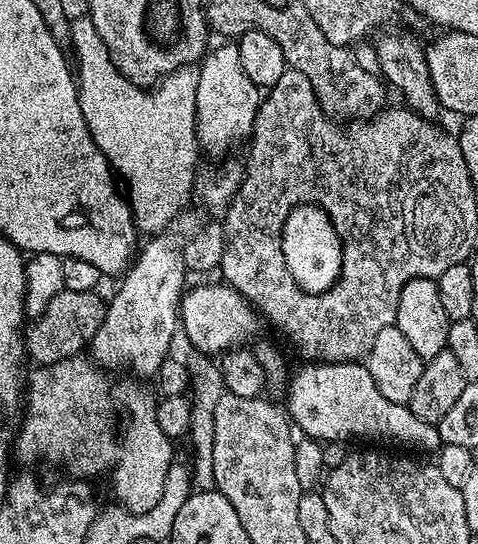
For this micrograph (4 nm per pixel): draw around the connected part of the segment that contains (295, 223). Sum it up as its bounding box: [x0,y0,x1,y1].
[281,205,341,293]

